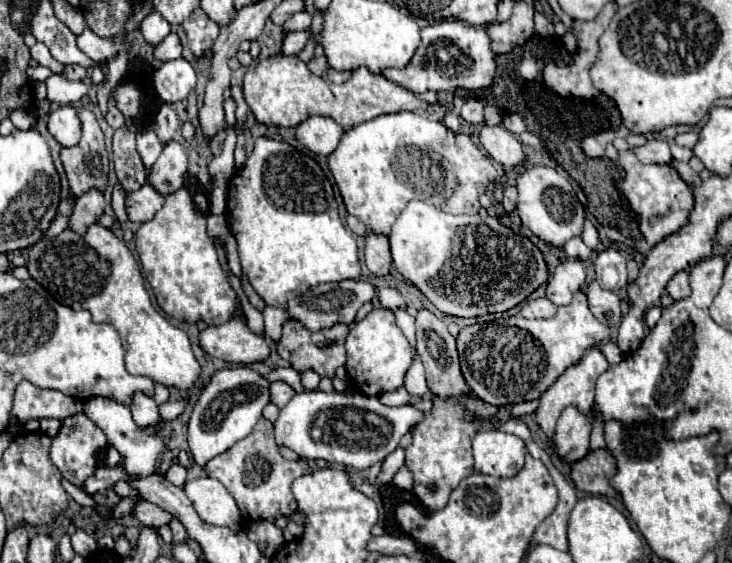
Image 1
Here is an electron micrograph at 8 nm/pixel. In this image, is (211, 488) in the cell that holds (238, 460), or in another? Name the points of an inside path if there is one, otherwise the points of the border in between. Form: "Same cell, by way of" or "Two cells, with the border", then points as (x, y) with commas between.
Two cells, with the border (208, 476), (218, 479), (223, 483), (225, 489), (229, 491), (237, 502), (245, 521)

